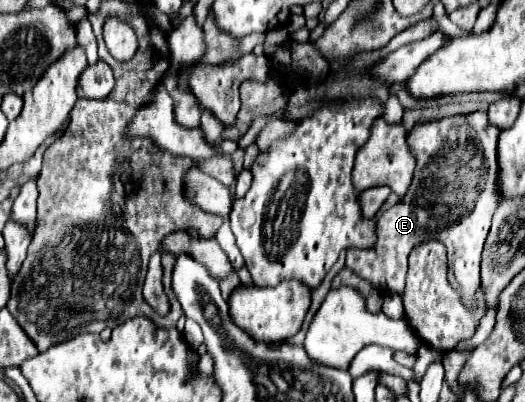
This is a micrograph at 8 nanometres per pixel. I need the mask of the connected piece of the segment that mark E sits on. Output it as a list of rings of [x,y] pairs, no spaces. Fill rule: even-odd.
[[[472,112],[468,116],[454,116],[444,118],[428,124],[420,124],[412,128],[408,134],[408,146],[410,152],[416,158],[416,170],[412,184],[404,198],[400,198],[390,210],[386,210],[378,222],[376,222],[376,244],[372,248],[348,248],[346,254],[346,268],[350,268],[360,278],[368,280],[374,288],[378,288],[382,294],[400,294],[404,296],[406,286],[406,266],[408,256],[414,246],[424,242],[428,236],[426,232],[432,232],[430,236],[440,240],[448,250],[448,278],[450,284],[460,292],[464,306],[470,312],[476,312],[476,290],[480,286],[480,254],[486,240],[486,234],[490,230],[490,220],[500,204],[498,192],[496,192],[496,138],[498,128],[488,122],[486,112]]]

